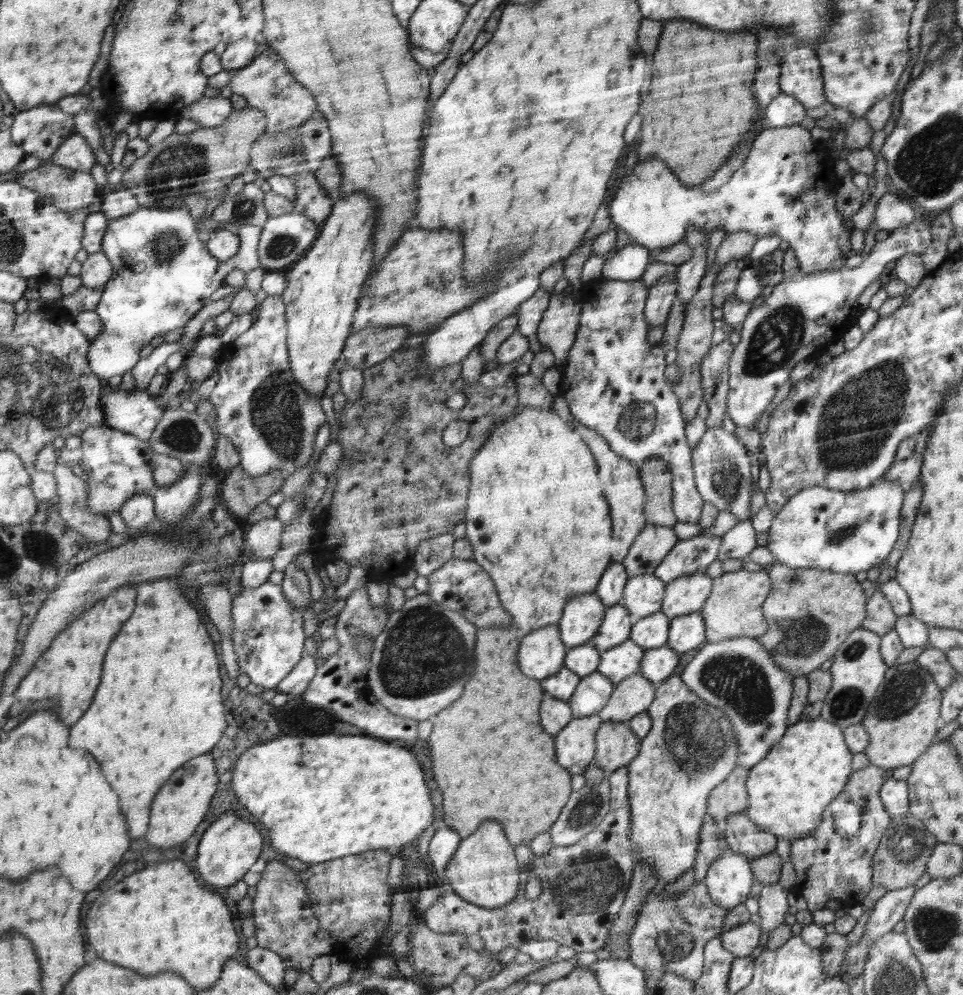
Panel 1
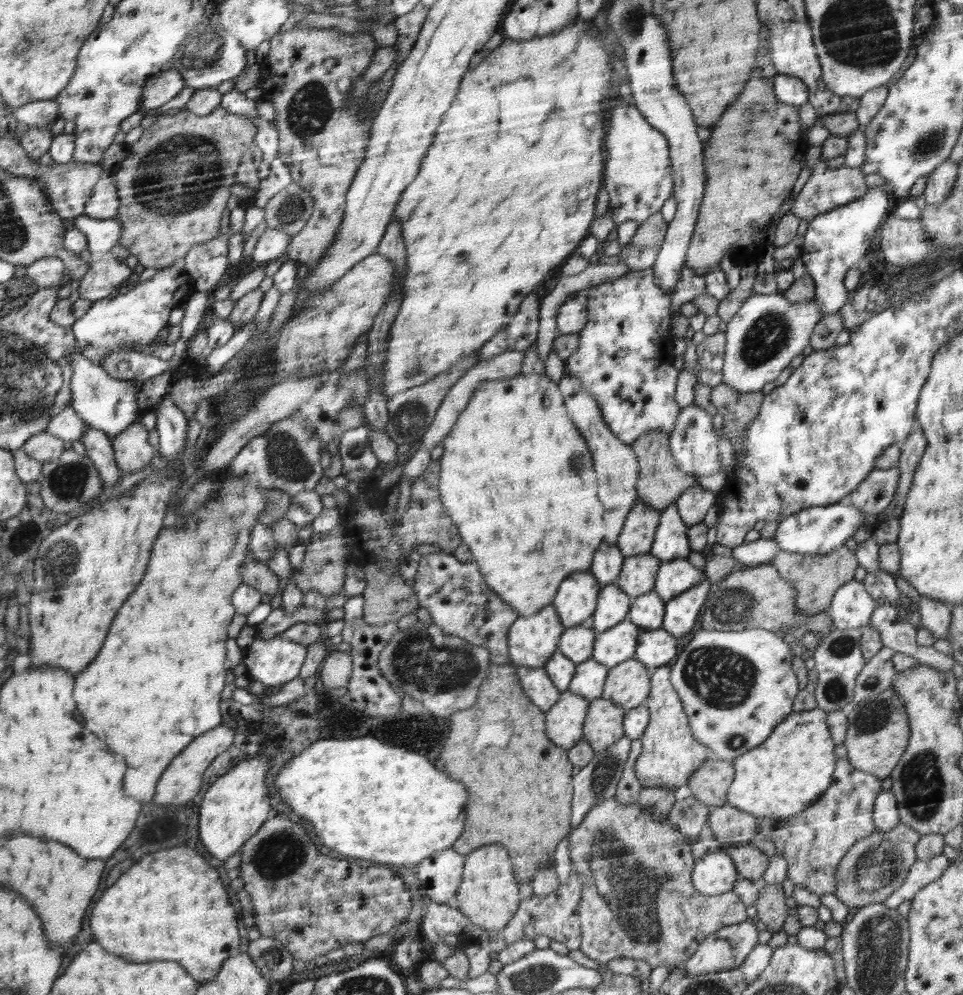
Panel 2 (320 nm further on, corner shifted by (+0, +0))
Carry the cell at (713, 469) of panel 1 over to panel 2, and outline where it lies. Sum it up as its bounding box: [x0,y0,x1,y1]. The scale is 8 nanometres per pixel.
[669,406,723,476]

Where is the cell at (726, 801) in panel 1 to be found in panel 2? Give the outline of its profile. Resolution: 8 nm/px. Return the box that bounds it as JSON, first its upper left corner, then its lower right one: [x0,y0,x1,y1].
[688,756,734,808]

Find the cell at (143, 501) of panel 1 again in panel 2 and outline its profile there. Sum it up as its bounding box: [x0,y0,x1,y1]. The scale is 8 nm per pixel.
[83,425,125,486]

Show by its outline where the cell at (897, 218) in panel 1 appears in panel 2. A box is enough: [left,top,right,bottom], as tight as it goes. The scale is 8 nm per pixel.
[790,146,868,224]

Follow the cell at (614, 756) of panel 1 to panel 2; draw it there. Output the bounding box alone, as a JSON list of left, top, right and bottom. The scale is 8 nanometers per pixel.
[582,696,626,751]

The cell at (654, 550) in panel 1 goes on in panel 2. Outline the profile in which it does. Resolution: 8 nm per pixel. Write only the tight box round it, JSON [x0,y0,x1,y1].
[616,500,660,558]

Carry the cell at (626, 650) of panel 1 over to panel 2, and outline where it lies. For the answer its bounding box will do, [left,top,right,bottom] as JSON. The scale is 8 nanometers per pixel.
[595,619,640,667]

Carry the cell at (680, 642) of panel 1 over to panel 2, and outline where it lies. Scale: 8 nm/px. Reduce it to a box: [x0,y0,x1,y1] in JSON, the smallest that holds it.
[663,577,709,637]

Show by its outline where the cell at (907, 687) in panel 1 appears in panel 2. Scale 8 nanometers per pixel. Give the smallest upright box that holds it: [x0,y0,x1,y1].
[843,687,909,779]

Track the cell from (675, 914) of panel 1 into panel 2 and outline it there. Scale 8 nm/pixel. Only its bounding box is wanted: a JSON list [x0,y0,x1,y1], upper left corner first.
[568,797,748,969]

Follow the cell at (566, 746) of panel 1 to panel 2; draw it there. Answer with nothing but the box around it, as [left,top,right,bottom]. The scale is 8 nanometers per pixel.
[545,688,590,749]

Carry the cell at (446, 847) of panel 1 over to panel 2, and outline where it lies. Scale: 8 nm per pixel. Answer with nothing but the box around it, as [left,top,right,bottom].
[415,848,465,904]

